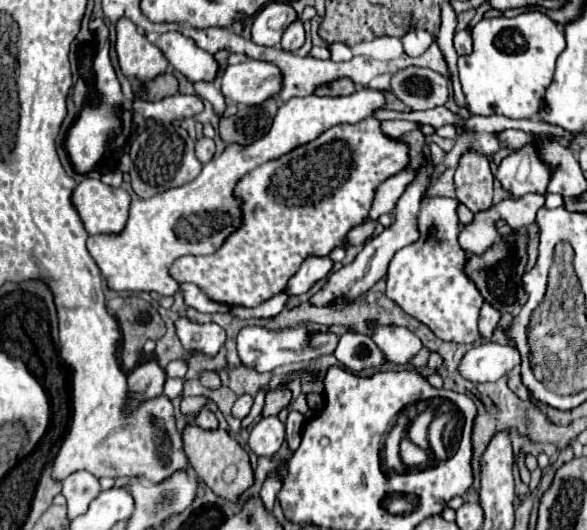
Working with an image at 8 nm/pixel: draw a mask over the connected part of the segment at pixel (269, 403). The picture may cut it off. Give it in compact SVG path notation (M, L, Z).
M279 389L279 391L269 391L267 393L267 399L265 399L265 407L263 407L263 417L269 417L269 415L277 415L281 409L285 409L291 401L291 391L285 391L285 389Z

